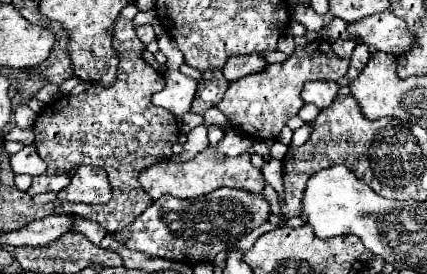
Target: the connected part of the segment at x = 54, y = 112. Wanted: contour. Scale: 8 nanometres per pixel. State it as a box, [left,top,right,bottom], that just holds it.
[35,16,179,234]

